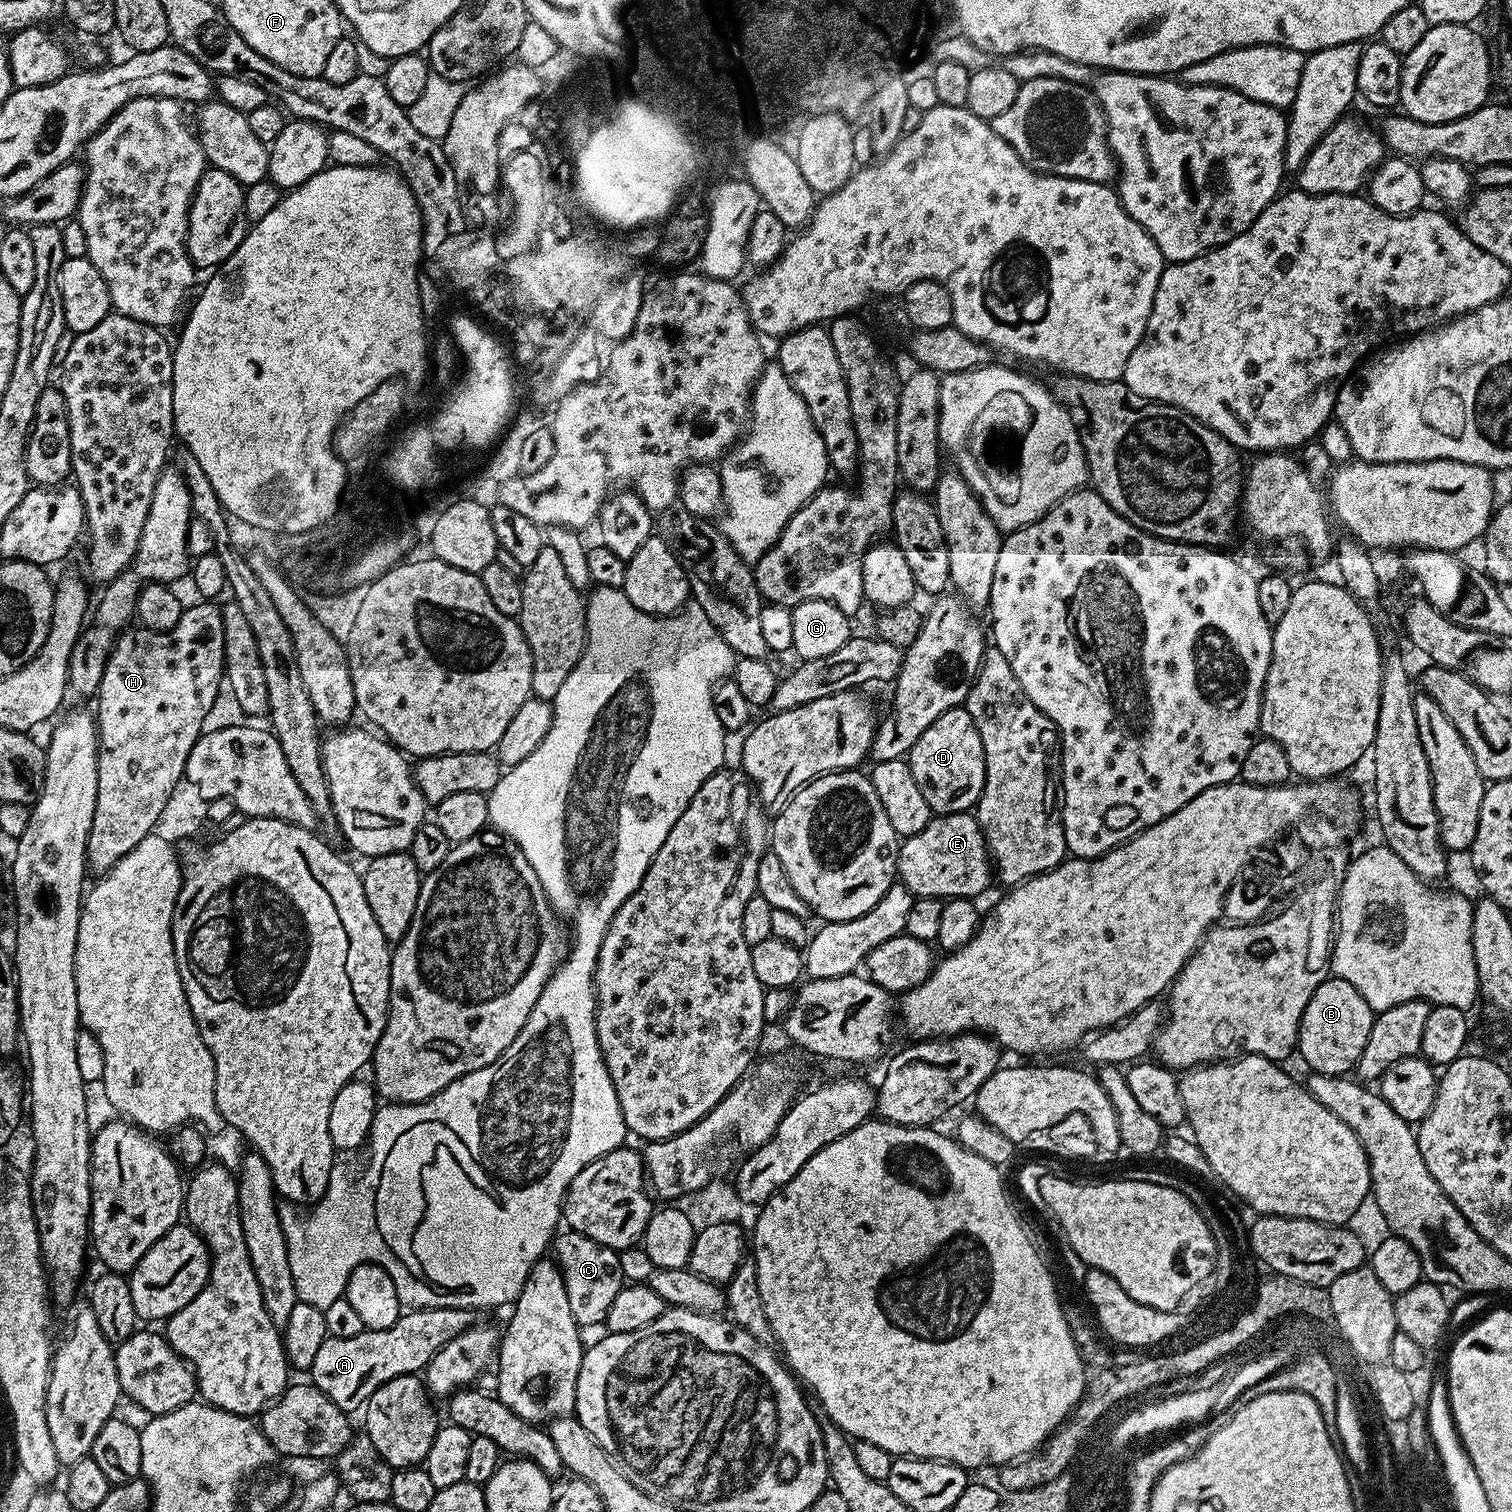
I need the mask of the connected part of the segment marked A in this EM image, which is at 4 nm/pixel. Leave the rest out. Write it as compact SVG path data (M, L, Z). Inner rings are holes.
M417 1308L405 1311L389 1329L365 1331L354 1338L334 1338L329 1336L322 1342L318 1354L314 1358L314 1366L310 1370L311 1383L316 1385L334 1406L343 1408L345 1412L352 1414L354 1410L363 1409L368 1399L386 1382L390 1382L399 1376L411 1376L420 1374L427 1369L428 1364L454 1338L458 1338L473 1324L477 1323L478 1316L475 1316L472 1308Z

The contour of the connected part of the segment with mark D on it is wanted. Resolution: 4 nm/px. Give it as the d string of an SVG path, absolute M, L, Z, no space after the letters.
M967 707L946 710L946 714L942 714L920 735L918 742L914 742L906 759L910 774L914 774L914 782L918 782L918 790L922 790L926 802L930 802L933 813L945 816L975 809L982 794L986 762L982 738L978 738L974 718L970 718Z

